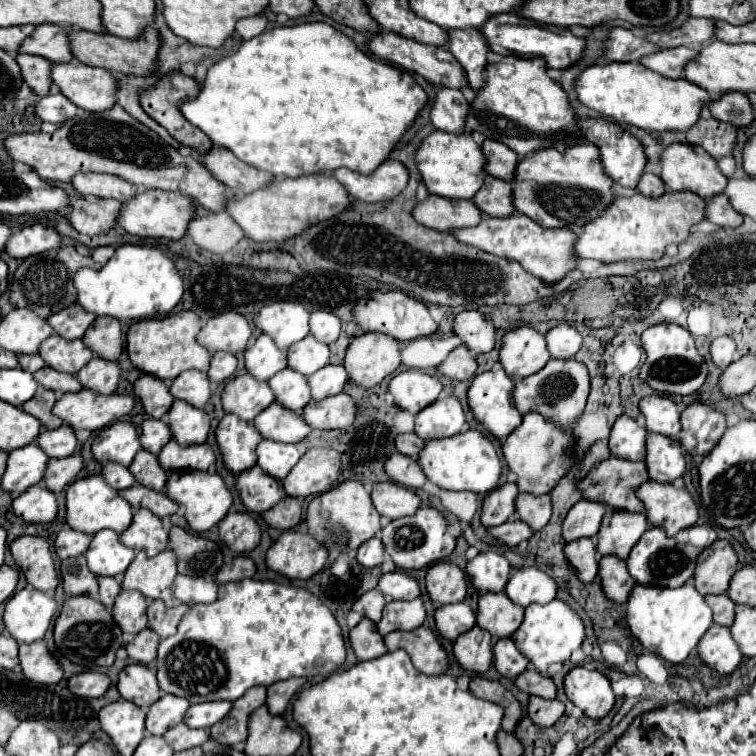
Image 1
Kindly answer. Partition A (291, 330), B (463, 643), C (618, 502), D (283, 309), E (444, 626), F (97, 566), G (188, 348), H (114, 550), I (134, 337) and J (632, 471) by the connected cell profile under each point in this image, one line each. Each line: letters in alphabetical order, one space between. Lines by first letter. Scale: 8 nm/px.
A D
B
C J
E
F H
G I

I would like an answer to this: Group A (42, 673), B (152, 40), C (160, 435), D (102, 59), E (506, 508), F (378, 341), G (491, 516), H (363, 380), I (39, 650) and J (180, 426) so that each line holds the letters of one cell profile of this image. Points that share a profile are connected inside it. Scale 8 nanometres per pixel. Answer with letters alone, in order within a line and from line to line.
A I
B D
C
E G
F H
J

